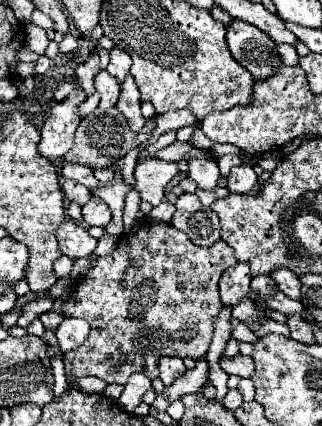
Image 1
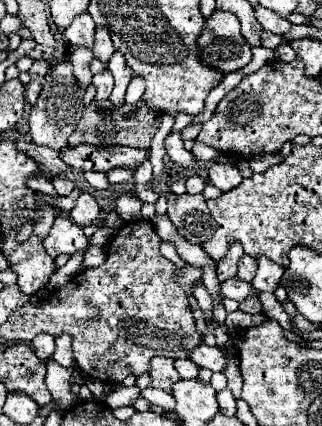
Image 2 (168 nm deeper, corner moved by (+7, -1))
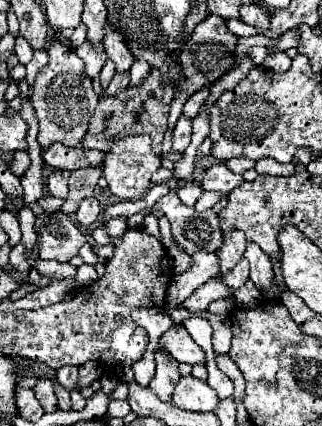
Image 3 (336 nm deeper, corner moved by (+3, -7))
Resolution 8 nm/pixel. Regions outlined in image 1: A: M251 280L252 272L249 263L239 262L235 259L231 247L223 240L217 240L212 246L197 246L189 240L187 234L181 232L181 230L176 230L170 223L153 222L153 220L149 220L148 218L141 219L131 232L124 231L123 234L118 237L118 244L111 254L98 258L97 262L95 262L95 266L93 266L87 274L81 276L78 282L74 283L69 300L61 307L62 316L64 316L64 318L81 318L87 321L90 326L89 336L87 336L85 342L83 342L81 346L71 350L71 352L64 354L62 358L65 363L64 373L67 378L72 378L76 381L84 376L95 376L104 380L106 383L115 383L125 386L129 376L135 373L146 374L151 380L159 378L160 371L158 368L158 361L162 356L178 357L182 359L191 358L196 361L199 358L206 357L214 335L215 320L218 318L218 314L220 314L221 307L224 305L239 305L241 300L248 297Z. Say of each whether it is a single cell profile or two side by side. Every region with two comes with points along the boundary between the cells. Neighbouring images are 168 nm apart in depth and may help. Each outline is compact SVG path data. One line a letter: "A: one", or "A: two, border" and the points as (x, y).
A: two, border (238, 261), (231, 265), (217, 282), (219, 297), (223, 305)

